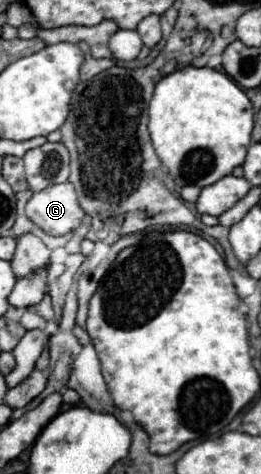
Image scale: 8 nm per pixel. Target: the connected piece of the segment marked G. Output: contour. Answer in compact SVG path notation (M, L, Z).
M59 183L35 193L29 199L25 213L49 235L65 235L73 231L85 215L71 183Z

